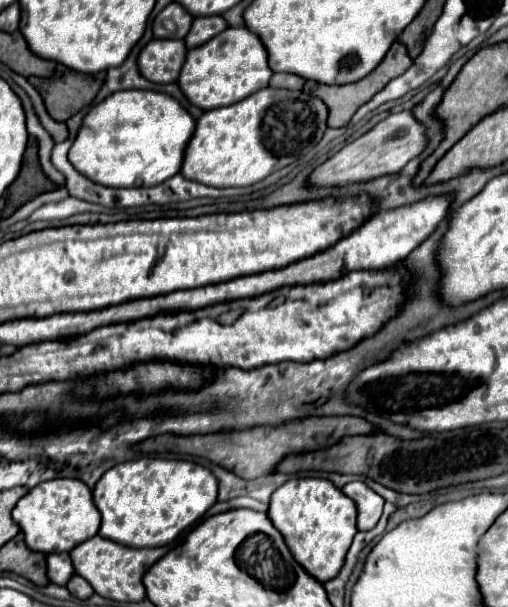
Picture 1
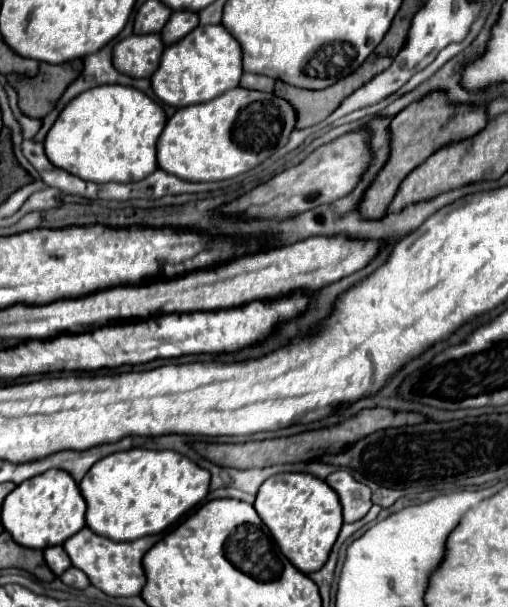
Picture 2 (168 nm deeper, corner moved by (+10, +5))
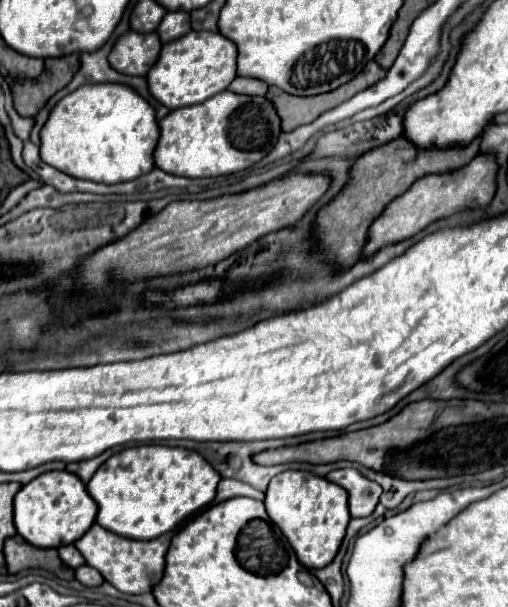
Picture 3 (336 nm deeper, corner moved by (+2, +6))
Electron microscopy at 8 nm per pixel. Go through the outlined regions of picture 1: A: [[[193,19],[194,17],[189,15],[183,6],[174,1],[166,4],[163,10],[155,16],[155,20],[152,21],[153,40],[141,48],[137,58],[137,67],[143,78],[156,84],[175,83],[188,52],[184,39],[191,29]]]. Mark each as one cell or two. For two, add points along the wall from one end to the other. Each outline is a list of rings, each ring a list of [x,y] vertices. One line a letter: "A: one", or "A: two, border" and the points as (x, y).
A: two, border (153, 39), (173, 38), (183, 40)

